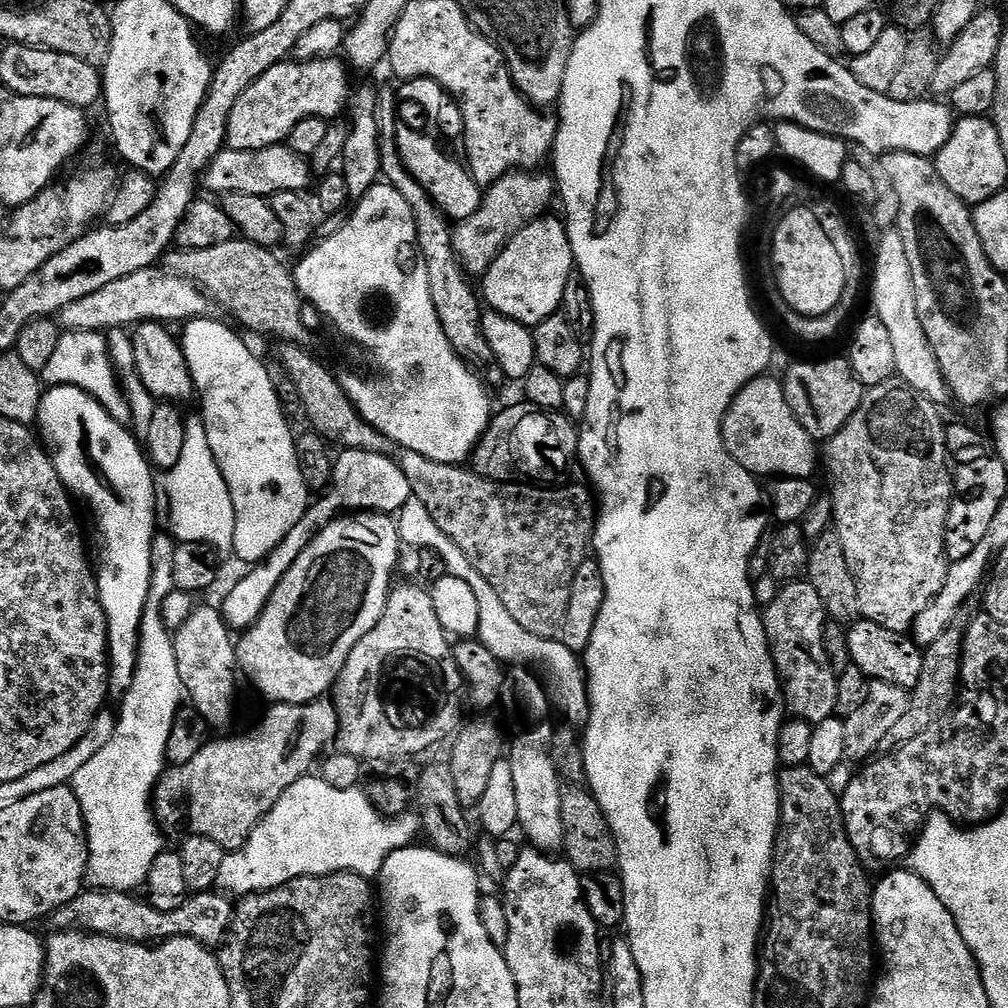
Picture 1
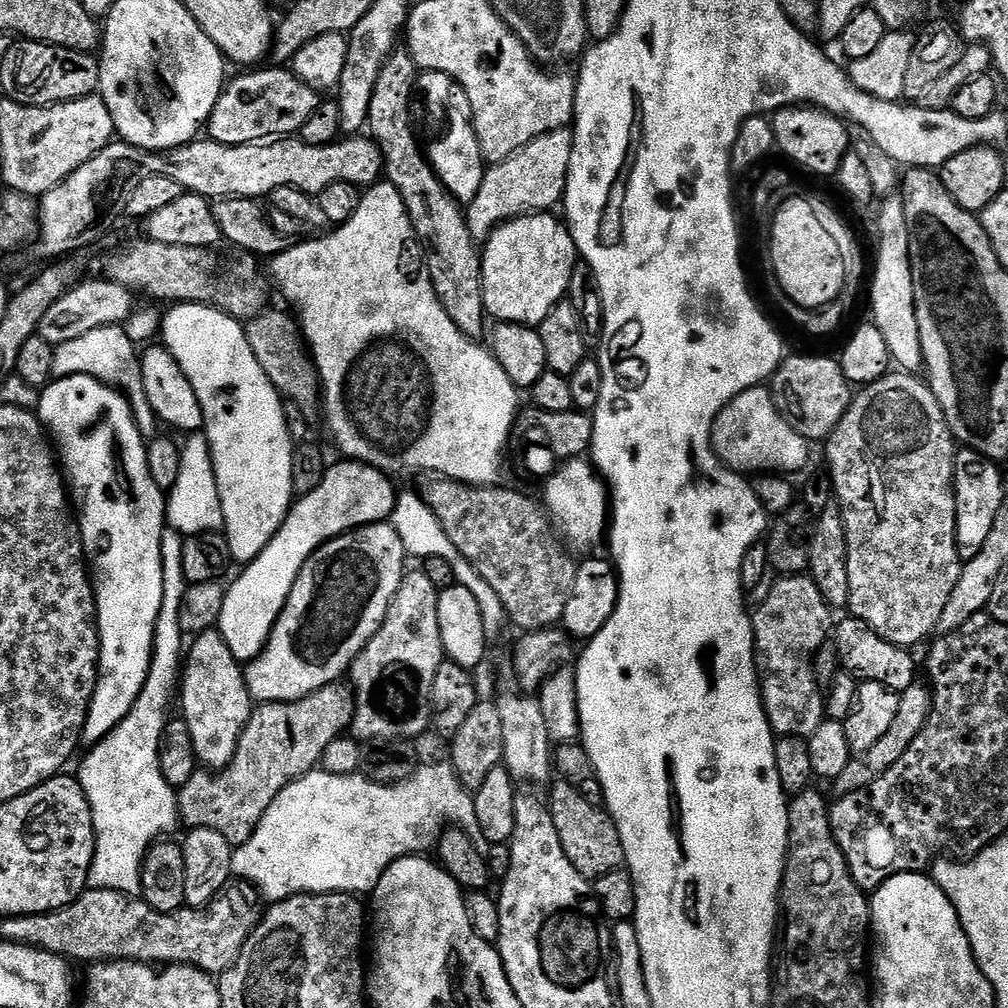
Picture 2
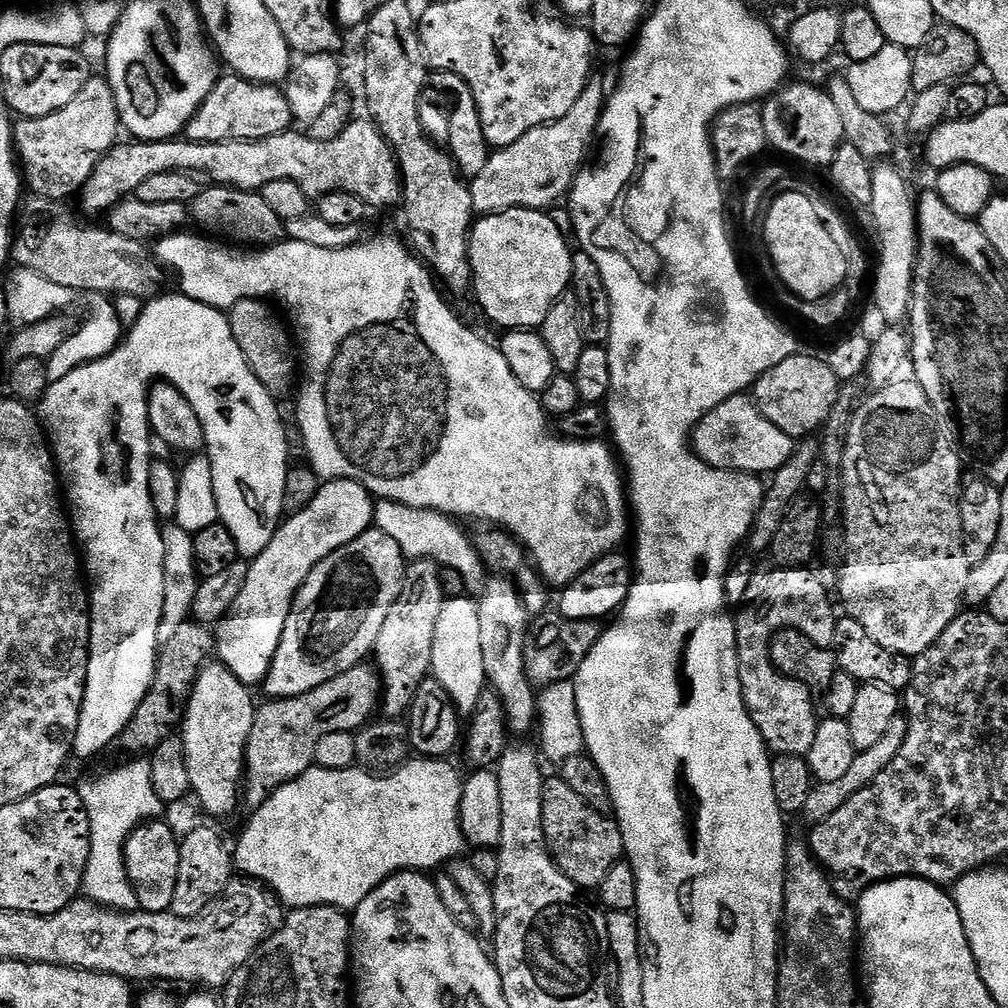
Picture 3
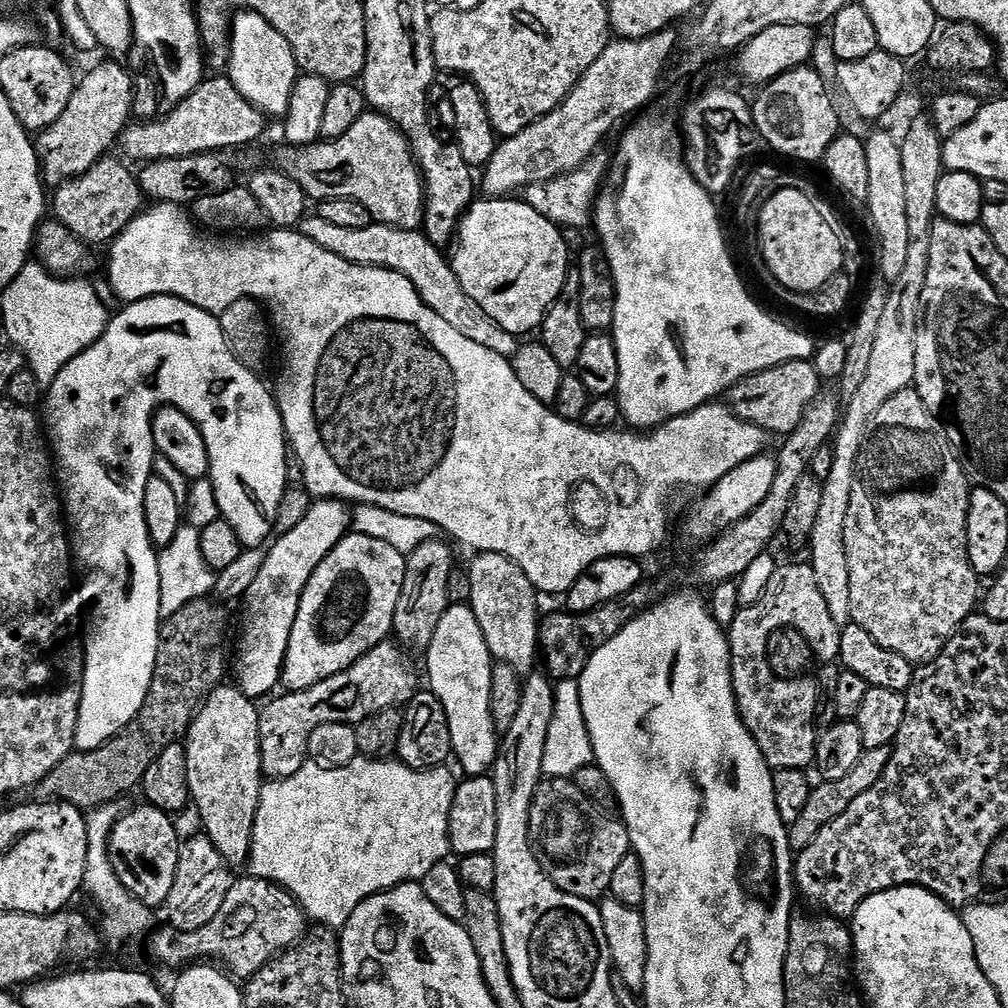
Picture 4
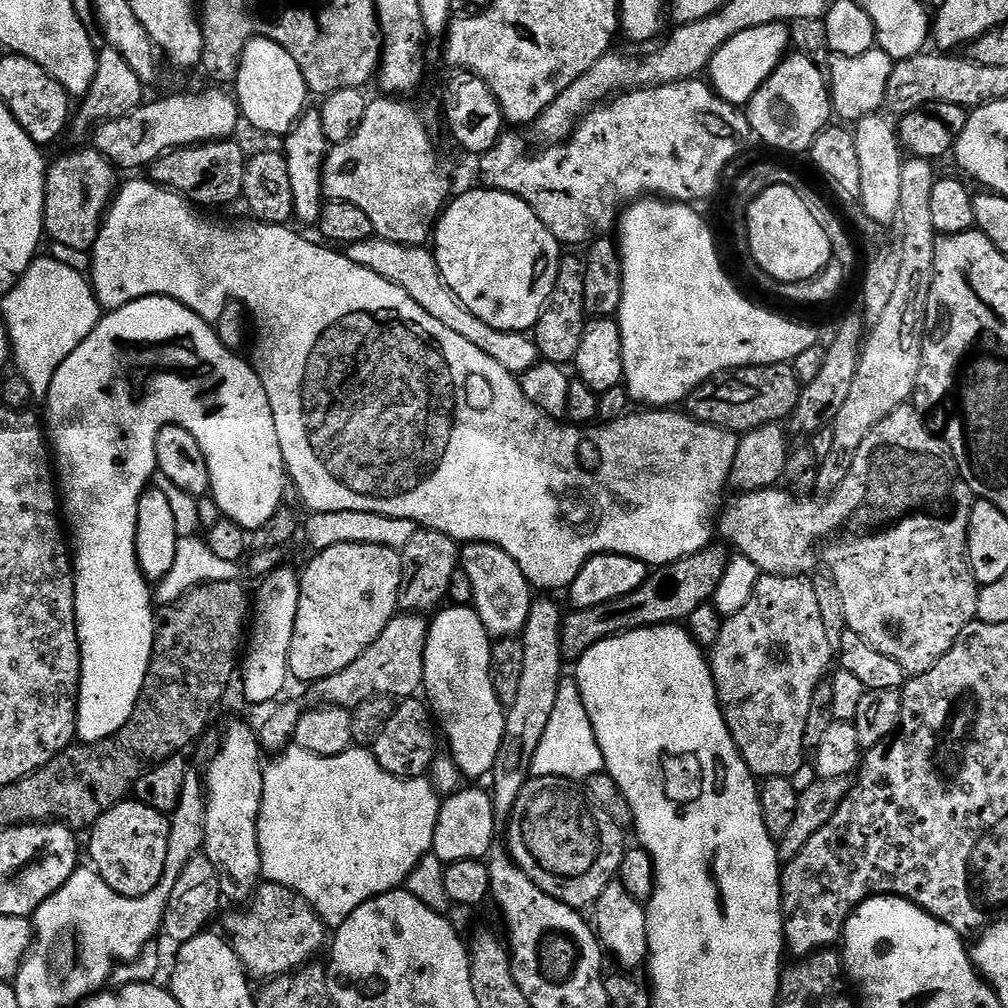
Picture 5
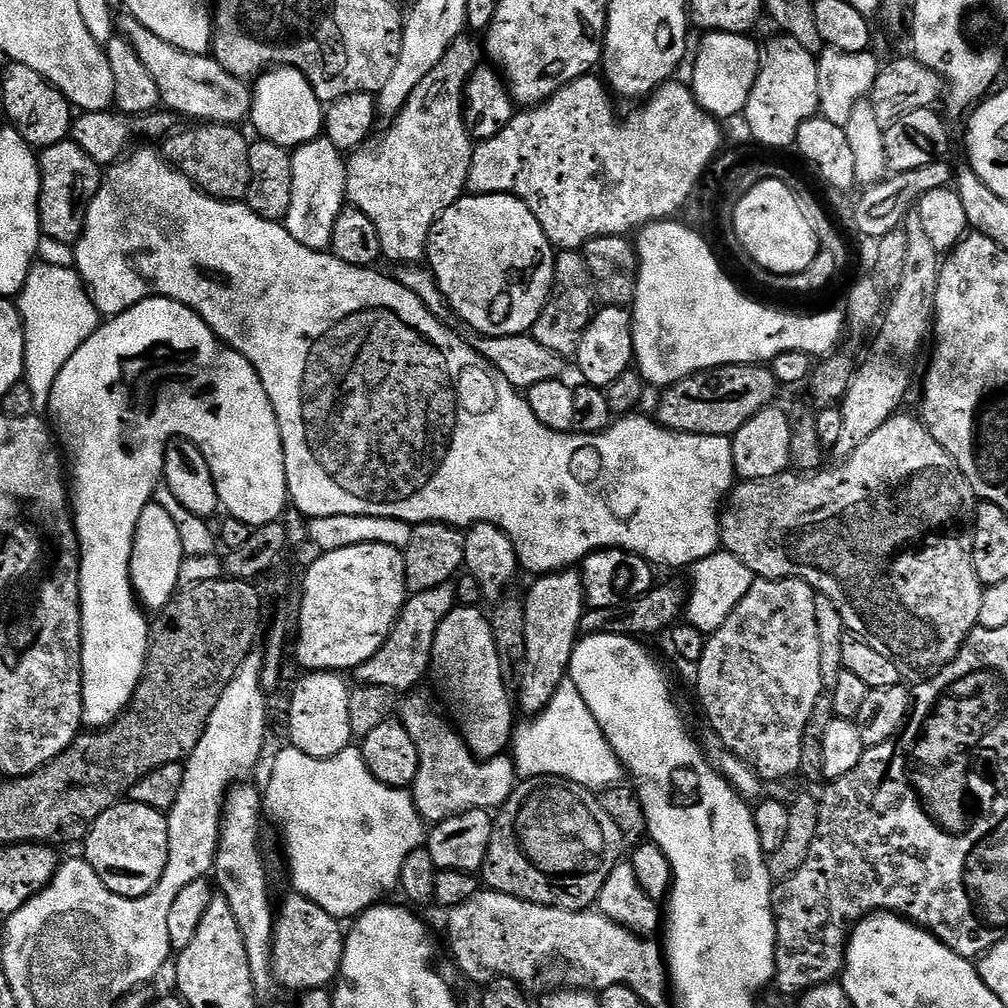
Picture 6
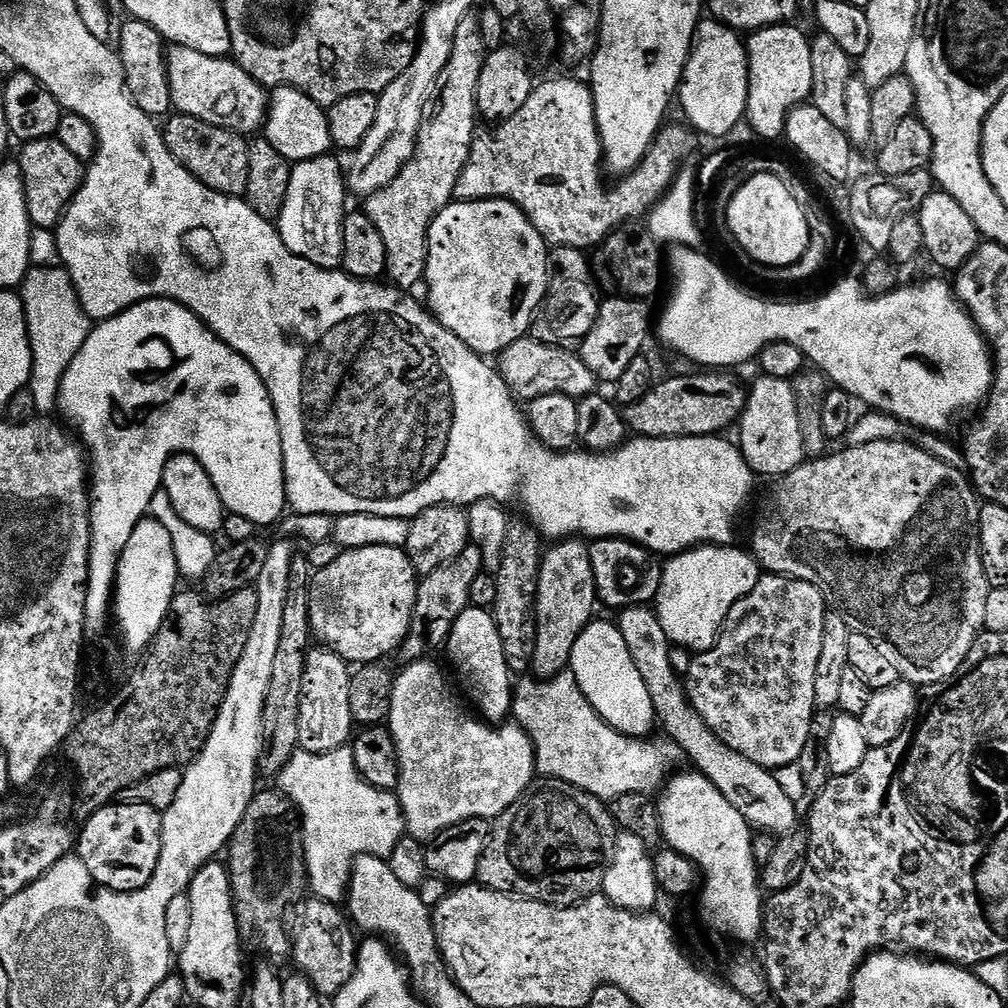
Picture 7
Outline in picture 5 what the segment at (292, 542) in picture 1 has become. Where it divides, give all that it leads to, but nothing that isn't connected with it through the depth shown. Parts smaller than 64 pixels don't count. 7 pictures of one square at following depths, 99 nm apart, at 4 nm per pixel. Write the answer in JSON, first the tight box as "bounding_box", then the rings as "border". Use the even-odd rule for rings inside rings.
{"bounding_box":[242,566,300,704],"border":[[[283,566],[259,581],[260,589],[254,592],[254,619],[250,624],[250,639],[242,660],[244,696],[252,704],[268,704],[281,699],[280,691],[290,684],[288,655],[290,638],[294,638],[294,618],[300,601],[300,578],[297,569]]]}

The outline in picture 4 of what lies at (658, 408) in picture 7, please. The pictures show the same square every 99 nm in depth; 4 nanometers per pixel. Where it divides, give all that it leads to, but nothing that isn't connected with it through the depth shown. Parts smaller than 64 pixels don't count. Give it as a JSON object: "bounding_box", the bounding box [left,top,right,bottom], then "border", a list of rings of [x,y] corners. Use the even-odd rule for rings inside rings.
{"bounding_box":[726,360,822,438],"border":[[[795,360],[750,374],[733,384],[726,393],[726,404],[746,422],[761,428],[765,434],[777,432],[780,438],[788,435],[804,420],[810,402],[822,391],[822,381],[812,360]]]}

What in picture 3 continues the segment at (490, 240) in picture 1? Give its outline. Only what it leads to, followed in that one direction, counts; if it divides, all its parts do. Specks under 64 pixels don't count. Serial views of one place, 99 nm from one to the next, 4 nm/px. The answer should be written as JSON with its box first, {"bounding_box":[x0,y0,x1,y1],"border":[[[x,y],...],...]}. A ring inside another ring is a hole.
{"bounding_box":[470,78,606,214],"border":[[[596,78],[589,79],[588,85],[584,87],[584,93],[570,106],[567,114],[562,114],[552,124],[543,124],[518,138],[505,148],[497,148],[491,153],[481,172],[471,177],[470,187],[472,190],[472,210],[476,214],[487,214],[490,212],[505,212],[511,208],[535,208],[537,210],[551,209],[555,200],[560,200],[569,195],[572,183],[576,181],[576,173],[580,171],[585,163],[584,155],[588,152],[588,143],[592,136],[597,135],[600,126],[600,116],[604,112],[606,103],[606,91]]]}

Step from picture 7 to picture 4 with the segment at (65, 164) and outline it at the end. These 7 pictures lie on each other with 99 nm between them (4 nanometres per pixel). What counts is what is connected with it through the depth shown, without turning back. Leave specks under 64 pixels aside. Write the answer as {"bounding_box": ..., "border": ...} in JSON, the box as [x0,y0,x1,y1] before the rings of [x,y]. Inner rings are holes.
{"bounding_box":[50,154,146,246],"border":[[[112,154],[102,157],[97,164],[90,166],[90,170],[86,170],[86,174],[59,185],[55,189],[56,197],[50,200],[50,212],[54,219],[86,246],[111,245],[146,207],[146,197],[139,179],[128,173],[129,165],[123,159],[115,160],[114,157]]]}

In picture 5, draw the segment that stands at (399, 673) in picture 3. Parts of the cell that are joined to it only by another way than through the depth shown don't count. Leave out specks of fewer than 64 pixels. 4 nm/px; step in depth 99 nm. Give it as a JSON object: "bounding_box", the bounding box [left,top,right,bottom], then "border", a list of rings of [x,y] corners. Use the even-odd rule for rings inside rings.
{"bounding_box":[399,527,462,614],"border":[[[421,527],[416,531],[400,552],[404,577],[400,583],[399,607],[405,613],[428,614],[445,603],[450,578],[454,578],[462,564],[460,550],[461,545],[457,541],[438,530]]]}

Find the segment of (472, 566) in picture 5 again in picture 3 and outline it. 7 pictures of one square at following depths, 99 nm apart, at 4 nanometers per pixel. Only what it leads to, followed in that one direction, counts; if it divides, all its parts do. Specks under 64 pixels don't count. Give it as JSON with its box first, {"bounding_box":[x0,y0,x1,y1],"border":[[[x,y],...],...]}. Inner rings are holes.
{"bounding_box":[478,574,538,733],"border":[[[500,574],[485,579],[484,588],[478,593],[478,627],[480,641],[482,641],[482,666],[491,691],[496,692],[498,698],[502,698],[508,727],[513,733],[528,732],[531,728],[533,731],[538,720],[538,692],[526,678],[526,666],[524,665],[524,643],[529,623],[530,613],[524,609],[524,603],[515,583]]]}

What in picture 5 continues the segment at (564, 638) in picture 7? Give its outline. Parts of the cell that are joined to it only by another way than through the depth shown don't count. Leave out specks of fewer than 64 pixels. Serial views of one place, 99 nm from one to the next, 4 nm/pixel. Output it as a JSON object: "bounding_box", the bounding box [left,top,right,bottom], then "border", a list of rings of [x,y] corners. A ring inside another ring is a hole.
{"bounding_box":[490,599,566,818],"border":[[[533,599],[530,618],[526,618],[526,626],[522,633],[522,682],[518,689],[518,698],[514,698],[514,702],[507,709],[502,746],[490,773],[492,805],[496,808],[497,817],[500,818],[512,815],[512,807],[514,802],[518,802],[518,794],[522,794],[522,786],[526,786],[526,782],[532,776],[534,753],[538,750],[538,742],[542,742],[542,734],[546,734],[550,713],[561,703],[558,686],[565,675],[566,667],[560,645],[564,618],[565,613],[560,612],[554,601]]]}

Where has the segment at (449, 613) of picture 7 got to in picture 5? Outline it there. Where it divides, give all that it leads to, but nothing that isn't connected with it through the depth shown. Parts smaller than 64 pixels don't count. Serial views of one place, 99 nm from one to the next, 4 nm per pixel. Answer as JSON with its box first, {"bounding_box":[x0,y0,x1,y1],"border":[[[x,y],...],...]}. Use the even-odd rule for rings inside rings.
{"bounding_box":[311,614,429,709],"border":[[[397,614],[378,634],[378,638],[361,656],[354,658],[346,670],[338,670],[325,680],[311,685],[313,701],[324,706],[353,709],[375,696],[412,698],[424,687],[424,659],[428,641],[429,621],[420,614]]]}

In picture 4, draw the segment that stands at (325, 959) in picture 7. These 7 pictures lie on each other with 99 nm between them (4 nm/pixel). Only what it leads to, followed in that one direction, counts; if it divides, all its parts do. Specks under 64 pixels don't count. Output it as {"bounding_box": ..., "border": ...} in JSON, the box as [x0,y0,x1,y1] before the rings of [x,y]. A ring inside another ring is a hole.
{"bounding_box":[151,874,306,982],"border":[[[251,874],[245,876],[245,880],[237,879],[233,883],[226,902],[222,902],[222,910],[206,926],[193,932],[179,932],[171,926],[157,927],[151,937],[153,954],[175,970],[197,962],[219,962],[233,977],[247,982],[270,960],[300,943],[306,932],[306,917],[300,903],[271,880],[259,880]]]}

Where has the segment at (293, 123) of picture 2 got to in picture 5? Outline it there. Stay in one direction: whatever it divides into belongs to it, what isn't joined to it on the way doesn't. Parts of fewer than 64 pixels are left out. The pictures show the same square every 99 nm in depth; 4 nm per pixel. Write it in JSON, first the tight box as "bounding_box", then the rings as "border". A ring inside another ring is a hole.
{"bounding_box":[91,91,242,169],"border":[[[227,91],[200,92],[197,96],[168,96],[153,104],[141,103],[127,116],[106,120],[95,125],[91,143],[117,169],[147,169],[169,148],[185,148],[191,144],[207,144],[209,140],[235,137],[236,127],[242,124],[240,105]]]}

